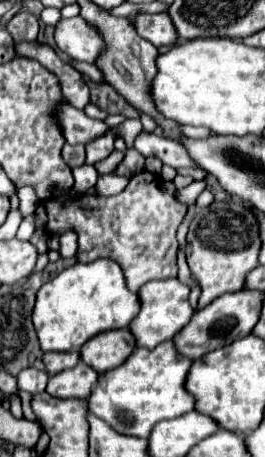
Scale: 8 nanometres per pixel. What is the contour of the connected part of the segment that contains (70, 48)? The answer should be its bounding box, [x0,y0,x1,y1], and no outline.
[55,16,105,62]

